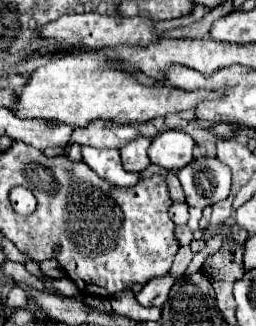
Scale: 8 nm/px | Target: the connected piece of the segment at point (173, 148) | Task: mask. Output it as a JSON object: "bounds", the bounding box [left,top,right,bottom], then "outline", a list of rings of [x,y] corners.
{"bounds":[148,131,194,171],"outline":[[[162,131],[152,139],[148,155],[152,163],[178,171],[192,161],[192,149],[194,139],[184,131]]]}

